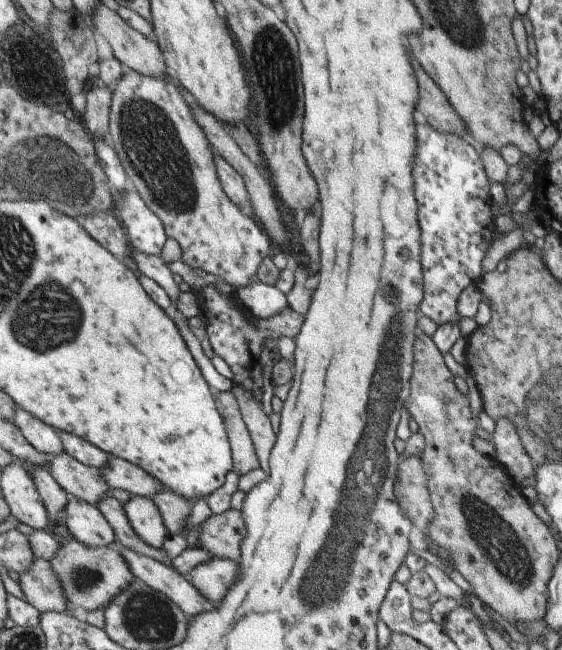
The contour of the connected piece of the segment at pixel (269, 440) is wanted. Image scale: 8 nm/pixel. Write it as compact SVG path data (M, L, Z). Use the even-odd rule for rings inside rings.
M232 383L231 392L237 400L243 424L249 433L255 456L259 461L259 468L267 474L269 472L268 458L276 434L269 425L269 418L263 413L261 404L240 386Z

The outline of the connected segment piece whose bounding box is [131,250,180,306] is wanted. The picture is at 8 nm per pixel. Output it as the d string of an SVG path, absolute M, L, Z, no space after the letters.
M137 250L132 251L131 254L139 272L153 280L157 286L161 286L165 290L167 298L171 300L171 306L175 305L180 291L177 288L178 284L175 284L175 280L173 280L173 273L169 270L168 265L160 257L147 256L147 254L141 254Z

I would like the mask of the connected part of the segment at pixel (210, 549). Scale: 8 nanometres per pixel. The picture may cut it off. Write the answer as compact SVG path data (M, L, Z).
M229 508L225 512L209 515L199 526L199 547L218 559L239 562L239 542L245 538L245 524L240 510Z

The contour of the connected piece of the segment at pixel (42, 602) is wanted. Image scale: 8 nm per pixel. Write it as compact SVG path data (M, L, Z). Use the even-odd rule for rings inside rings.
M35 559L31 562L29 570L18 574L18 584L25 600L40 613L43 611L55 611L63 613L67 611L67 600L61 592L59 580L51 570L51 564L46 560Z

